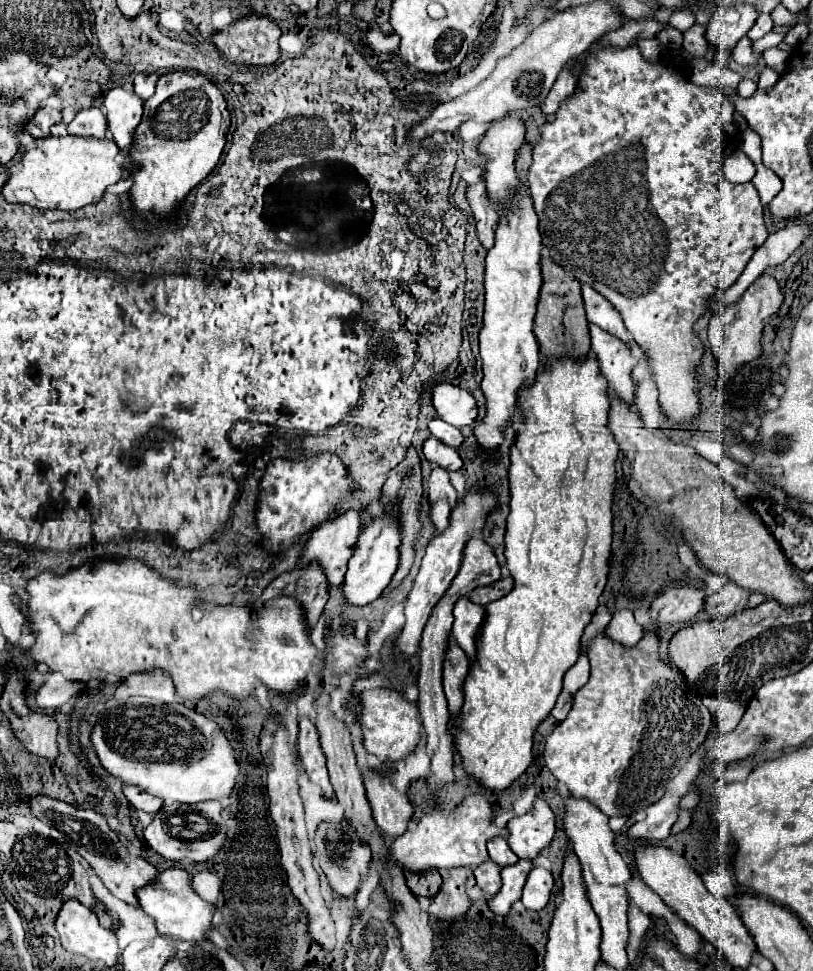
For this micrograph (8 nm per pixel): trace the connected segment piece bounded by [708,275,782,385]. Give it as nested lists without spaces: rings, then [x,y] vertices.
[[[760,275],[754,285],[748,287],[748,291],[742,295],[740,301],[736,301],[732,307],[722,308],[712,315],[710,327],[708,327],[708,347],[718,363],[718,379],[716,385],[727,385],[738,375],[738,371],[762,355],[762,331],[764,321],[774,315],[782,305],[782,293],[774,277]]]

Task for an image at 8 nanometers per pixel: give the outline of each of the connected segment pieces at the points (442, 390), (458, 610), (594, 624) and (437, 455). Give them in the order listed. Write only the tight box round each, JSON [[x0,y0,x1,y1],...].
[[432,383,478,429],[452,597,484,661],[582,603,610,649],[424,437,462,471]]

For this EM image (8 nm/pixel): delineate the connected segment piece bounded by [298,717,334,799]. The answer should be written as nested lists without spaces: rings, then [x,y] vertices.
[[[300,719],[300,735],[298,735],[298,749],[304,759],[306,771],[310,775],[310,781],[322,787],[322,793],[326,799],[334,799],[334,789],[330,785],[328,769],[326,769],[326,757],[322,753],[318,733],[310,719]]]

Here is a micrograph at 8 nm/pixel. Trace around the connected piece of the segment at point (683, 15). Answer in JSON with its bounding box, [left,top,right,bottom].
[668,9,696,33]

